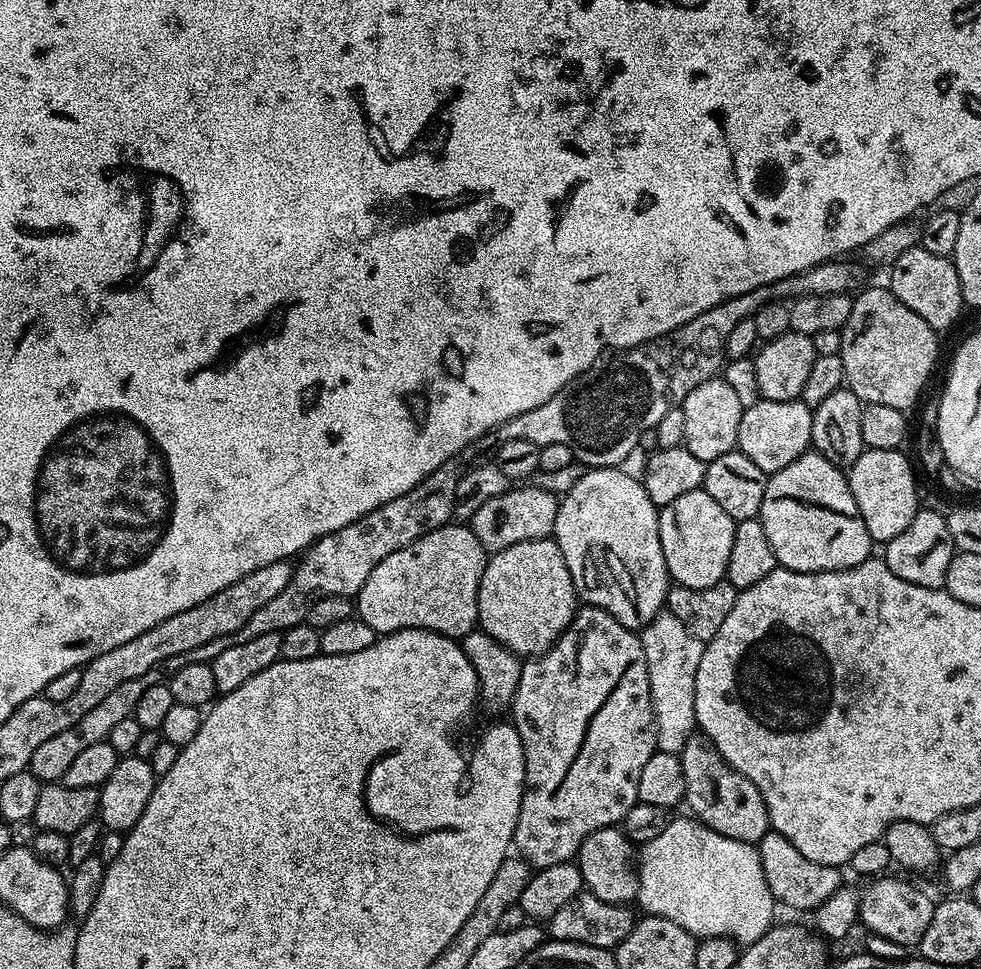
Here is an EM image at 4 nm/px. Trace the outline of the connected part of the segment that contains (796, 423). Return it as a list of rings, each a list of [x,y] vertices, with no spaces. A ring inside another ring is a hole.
[[[761,398],[754,406],[744,409],[738,426],[736,448],[765,474],[786,470],[790,462],[812,448],[812,413],[813,409],[806,407],[801,399],[774,402]]]

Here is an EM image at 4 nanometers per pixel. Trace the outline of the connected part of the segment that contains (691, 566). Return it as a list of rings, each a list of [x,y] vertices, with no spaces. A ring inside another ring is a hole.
[[[703,487],[690,490],[690,494],[682,494],[682,498],[674,498],[674,502],[659,509],[659,514],[662,554],[666,558],[669,577],[676,584],[705,588],[727,577],[737,521],[732,520]]]

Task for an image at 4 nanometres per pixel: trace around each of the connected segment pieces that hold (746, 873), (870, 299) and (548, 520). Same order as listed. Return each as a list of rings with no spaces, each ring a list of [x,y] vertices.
[[[695,818],[687,819],[669,819],[666,830],[639,849],[638,904],[647,915],[675,922],[697,938],[722,936],[740,946],[758,942],[773,927],[778,911],[762,874],[759,851],[710,830]]]
[[[887,287],[868,288],[859,297],[853,299],[850,318],[846,318],[840,329],[840,354],[844,367],[846,386],[865,404],[894,406],[901,410],[908,407],[920,396],[920,391],[928,384],[932,376],[932,367],[936,364],[937,329],[930,327],[910,306],[906,306]]]
[[[516,486],[498,498],[490,498],[474,514],[470,527],[478,542],[482,542],[485,553],[501,552],[518,542],[546,540],[554,533],[554,522],[560,509],[558,497],[535,486]]]

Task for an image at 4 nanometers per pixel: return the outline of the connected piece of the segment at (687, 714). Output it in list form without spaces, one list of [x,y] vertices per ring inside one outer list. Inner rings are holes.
[[[661,610],[645,628],[639,629],[638,635],[648,663],[656,747],[661,752],[683,753],[683,748],[687,744],[689,747],[697,731],[694,678],[698,674],[698,662],[702,662],[705,641],[694,638],[694,634],[690,634],[690,630],[686,630],[686,626],[666,610]]]

